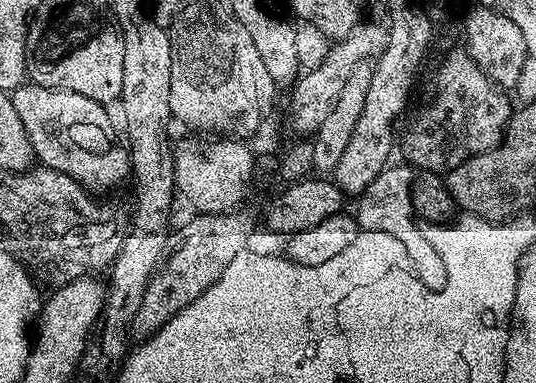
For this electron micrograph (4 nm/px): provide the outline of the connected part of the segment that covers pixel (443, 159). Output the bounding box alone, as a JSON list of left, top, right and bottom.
[403,50,513,174]

